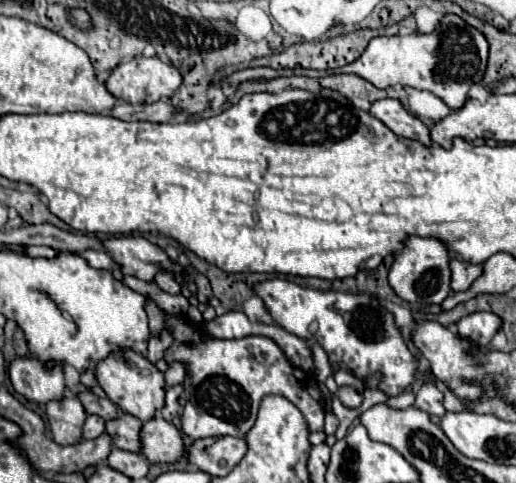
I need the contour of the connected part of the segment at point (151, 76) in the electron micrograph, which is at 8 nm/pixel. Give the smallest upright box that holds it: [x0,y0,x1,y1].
[105,56,181,104]

